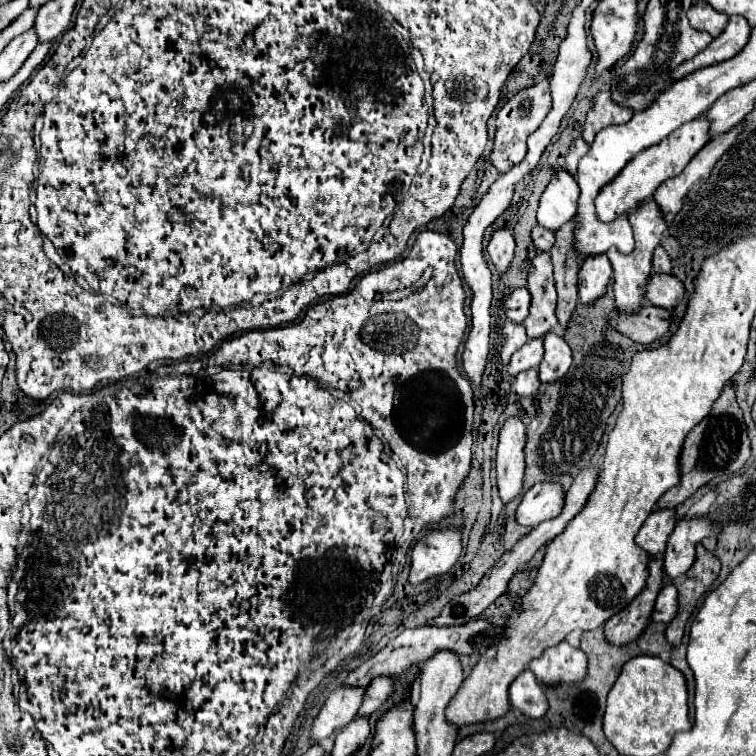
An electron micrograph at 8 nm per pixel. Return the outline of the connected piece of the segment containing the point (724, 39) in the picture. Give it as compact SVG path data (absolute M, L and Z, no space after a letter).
M739 16L729 18L729 24L725 26L725 30L705 50L701 50L701 54L697 54L697 58L691 58L689 62L677 66L677 70L673 72L673 82L681 80L683 76L687 76L693 70L733 58L749 42L749 32L751 32L751 26L747 24L745 18L739 18Z

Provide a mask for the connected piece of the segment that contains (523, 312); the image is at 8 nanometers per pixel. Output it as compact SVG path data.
M513 288L511 294L505 298L503 312L509 320L521 324L529 314L529 304L531 304L529 290L527 288Z

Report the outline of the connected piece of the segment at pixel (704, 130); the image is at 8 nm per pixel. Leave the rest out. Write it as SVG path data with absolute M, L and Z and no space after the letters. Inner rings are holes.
M695 118L693 122L681 126L681 130L675 130L675 134L669 134L669 138L665 138L665 142L659 142L657 146L651 146L649 150L643 150L641 154L637 154L621 170L621 174L617 174L617 178L613 178L613 182L603 186L601 194L597 194L597 198L595 198L597 218L601 218L601 222L611 222L613 218L617 218L621 214L629 214L631 208L635 208L641 202L645 202L647 198L651 198L653 192L665 180L681 174L681 170L689 164L689 160L707 142L709 142L709 120L707 118Z

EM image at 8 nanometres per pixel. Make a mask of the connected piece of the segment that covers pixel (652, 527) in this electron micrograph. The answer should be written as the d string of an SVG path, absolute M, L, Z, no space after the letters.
M653 510L645 520L641 530L635 536L637 546L647 550L647 554L663 554L667 546L667 538L675 528L675 512L673 510Z

